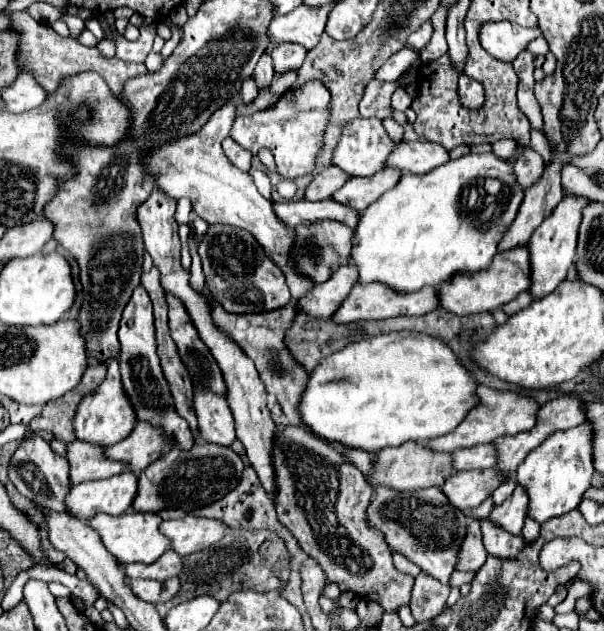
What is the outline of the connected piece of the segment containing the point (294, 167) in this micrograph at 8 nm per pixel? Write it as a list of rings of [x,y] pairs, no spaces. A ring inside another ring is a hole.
[[[319,80],[291,88],[273,106],[259,110],[251,116],[235,118],[231,138],[253,154],[257,154],[261,148],[271,150],[277,162],[277,172],[283,178],[295,180],[299,176],[305,176],[315,170],[315,162],[323,150],[323,136],[331,116],[329,96],[329,90]]]

